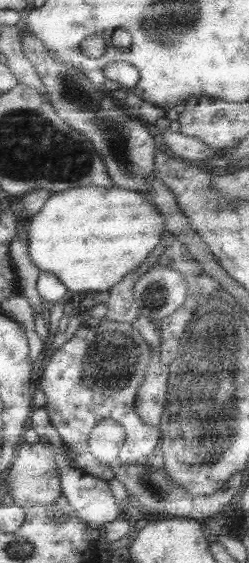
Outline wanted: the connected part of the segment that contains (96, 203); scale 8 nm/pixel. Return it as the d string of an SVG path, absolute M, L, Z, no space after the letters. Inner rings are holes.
M93 185L49 196L39 214L29 216L28 255L40 272L54 274L69 293L103 292L121 282L169 237L160 212L134 190Z

